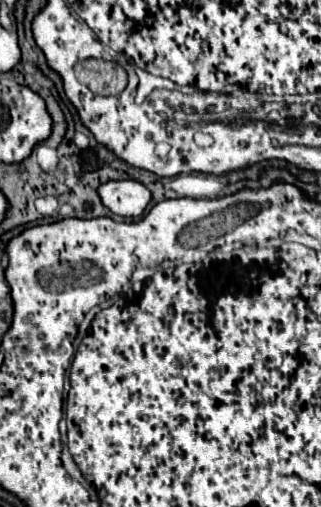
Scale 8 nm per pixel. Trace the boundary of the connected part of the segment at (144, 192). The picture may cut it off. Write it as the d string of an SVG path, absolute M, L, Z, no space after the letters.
M108 181L98 189L104 207L120 217L140 217L148 207L152 193L138 181Z

